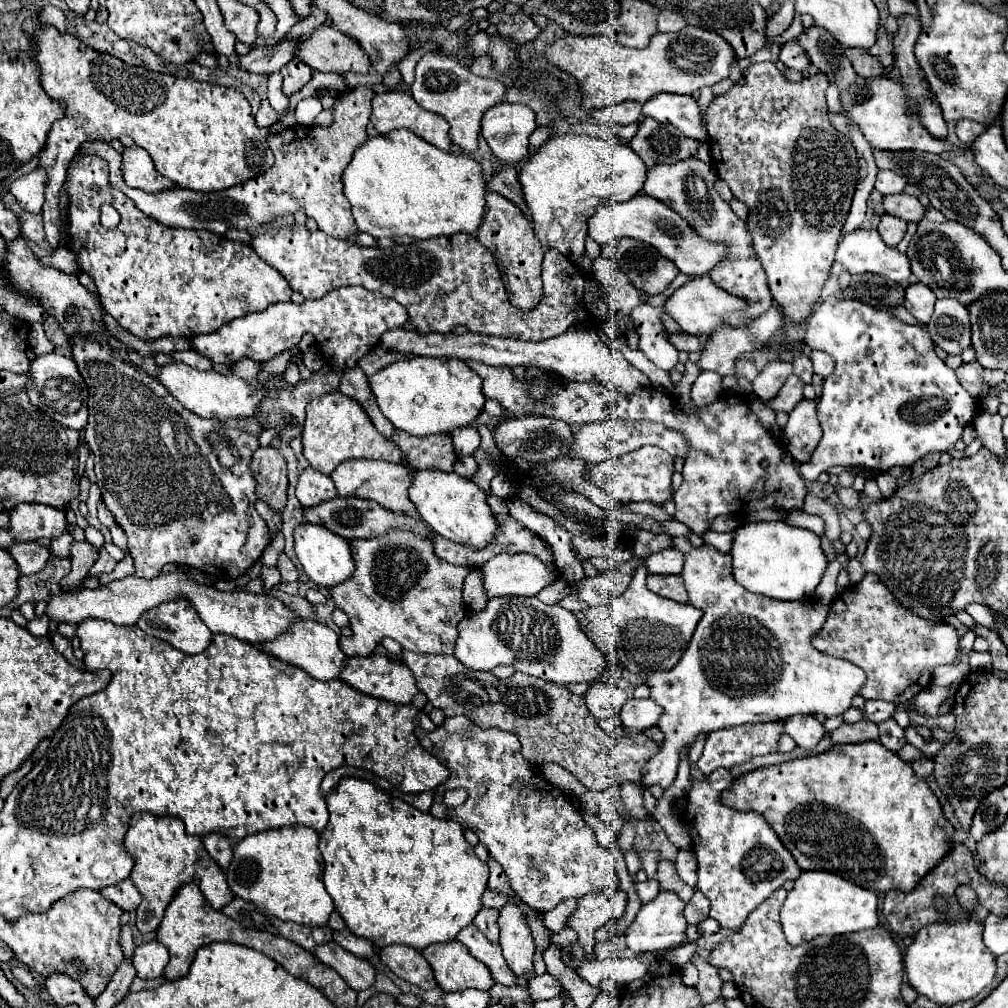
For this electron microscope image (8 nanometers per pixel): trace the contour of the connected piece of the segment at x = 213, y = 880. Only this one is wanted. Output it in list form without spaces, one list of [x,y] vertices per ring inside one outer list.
[[[136,813],[130,819],[130,827],[126,833],[126,849],[134,855],[136,865],[132,869],[130,879],[138,887],[142,895],[142,903],[136,909],[136,927],[142,933],[156,931],[166,907],[178,893],[182,885],[194,883],[200,887],[204,897],[214,909],[222,909],[232,901],[232,891],[226,883],[224,871],[208,857],[204,851],[202,839],[196,835],[188,835],[184,823],[172,815],[152,815],[152,813]]]

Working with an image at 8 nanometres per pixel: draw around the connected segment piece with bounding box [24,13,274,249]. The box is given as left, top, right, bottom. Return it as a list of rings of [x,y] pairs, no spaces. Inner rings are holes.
[[[38,13],[26,19],[24,31],[28,33],[30,39],[36,39],[38,53],[34,59],[42,71],[44,91],[52,99],[64,101],[64,117],[52,125],[46,147],[40,153],[40,165],[48,173],[46,203],[42,207],[44,231],[46,231],[46,239],[54,249],[58,247],[58,233],[60,233],[60,211],[58,211],[60,187],[66,181],[66,171],[72,157],[76,155],[76,149],[84,141],[90,141],[90,139],[110,141],[110,139],[118,139],[120,135],[128,135],[134,139],[138,147],[144,147],[148,151],[160,175],[168,177],[178,187],[194,189],[202,193],[222,191],[232,185],[244,183],[252,177],[258,177],[260,173],[268,171],[274,165],[272,151],[268,149],[268,143],[266,143],[266,137],[270,135],[270,131],[254,123],[254,117],[250,113],[250,103],[238,89],[200,83],[194,79],[178,79],[174,75],[154,73],[142,67],[128,67],[126,63],[122,63],[112,55],[92,51],[74,35],[68,35],[68,33],[60,35],[54,27],[40,27]]]

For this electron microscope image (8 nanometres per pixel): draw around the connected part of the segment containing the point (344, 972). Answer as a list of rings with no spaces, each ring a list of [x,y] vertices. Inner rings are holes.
[[[334,941],[328,945],[320,945],[320,949],[316,949],[314,953],[324,965],[332,967],[354,991],[362,991],[368,989],[374,983],[376,977],[376,969],[362,957],[352,955],[350,951],[342,949],[340,945],[336,945]],[[370,967],[372,967],[372,981],[370,981]]]

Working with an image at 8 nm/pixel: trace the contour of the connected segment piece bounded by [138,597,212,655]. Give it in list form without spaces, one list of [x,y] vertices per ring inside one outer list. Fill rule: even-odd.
[[[182,597],[180,601],[168,601],[144,613],[138,627],[188,655],[200,653],[212,643],[212,631],[196,617],[192,605]]]

